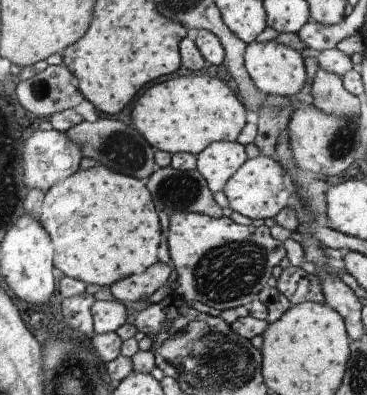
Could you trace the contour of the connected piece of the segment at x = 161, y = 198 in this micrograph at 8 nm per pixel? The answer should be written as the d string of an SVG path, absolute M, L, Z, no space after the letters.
M171 165L165 168L157 167L155 172L146 179L148 191L157 211L164 211L169 217L174 212L196 212L206 214L211 218L222 217L222 208L207 186L204 176L196 170L177 170Z

